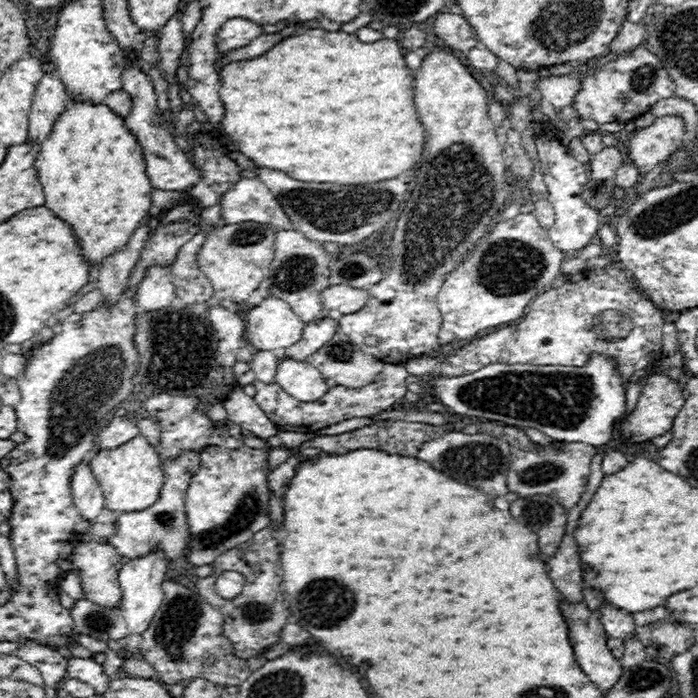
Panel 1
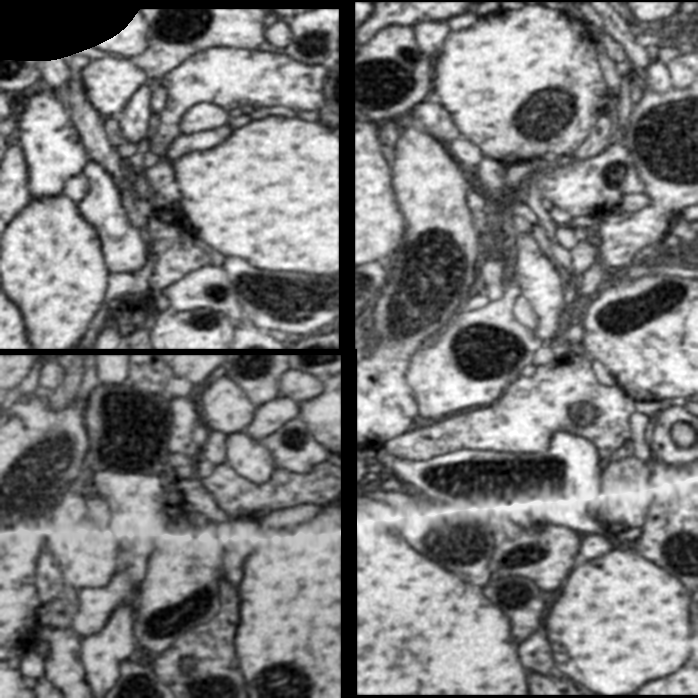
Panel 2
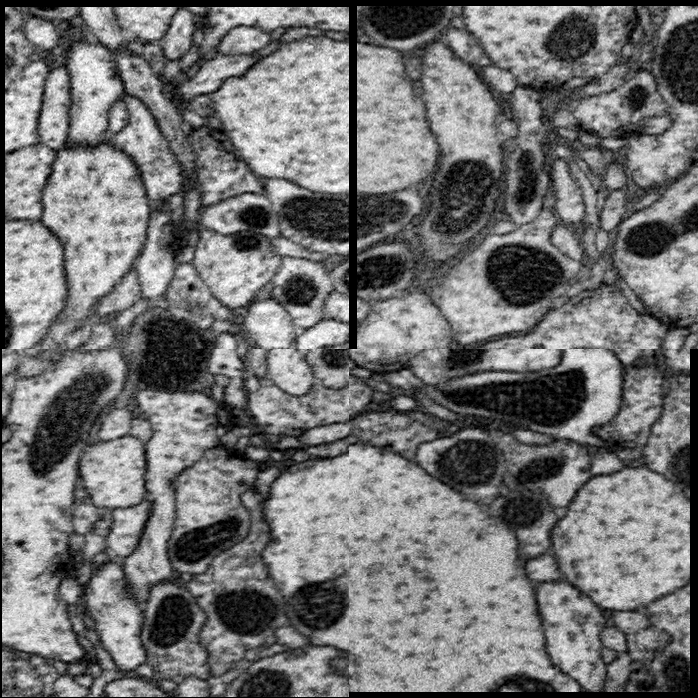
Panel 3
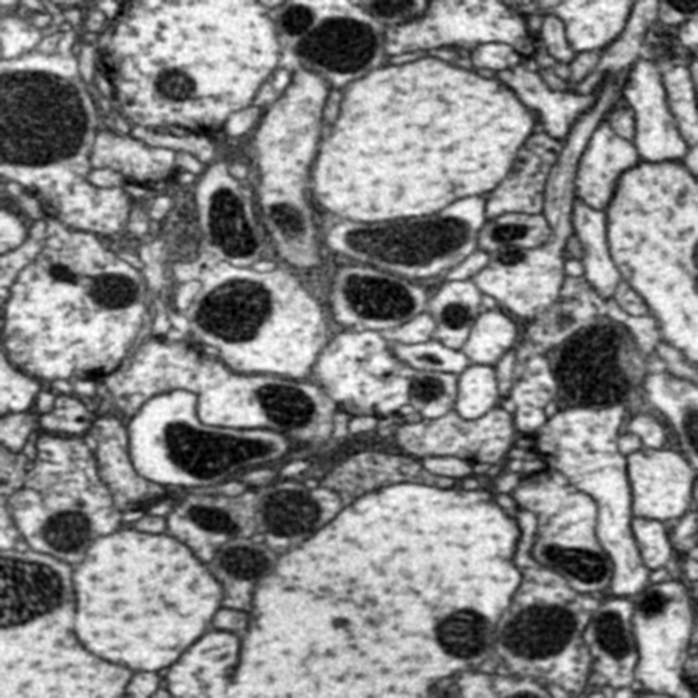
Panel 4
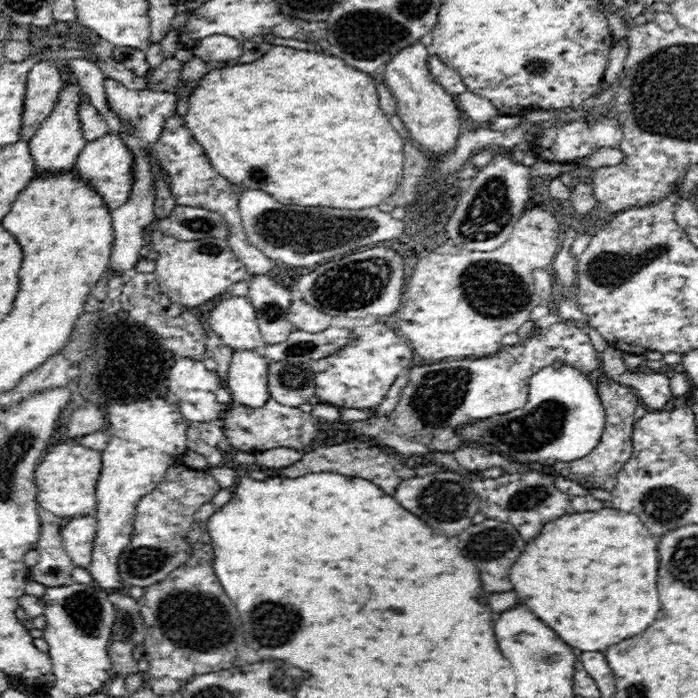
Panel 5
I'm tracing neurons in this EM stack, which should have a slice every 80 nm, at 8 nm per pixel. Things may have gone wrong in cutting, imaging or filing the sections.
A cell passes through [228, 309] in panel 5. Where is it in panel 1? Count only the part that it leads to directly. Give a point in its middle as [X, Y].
[273, 326]

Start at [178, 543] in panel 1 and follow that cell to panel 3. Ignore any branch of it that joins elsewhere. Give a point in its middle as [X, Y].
[129, 523]

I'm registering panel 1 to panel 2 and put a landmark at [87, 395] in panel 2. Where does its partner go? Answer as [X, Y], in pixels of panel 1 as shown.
[130, 314]

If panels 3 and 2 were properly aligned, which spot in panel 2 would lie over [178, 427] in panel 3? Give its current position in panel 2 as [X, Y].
[133, 506]

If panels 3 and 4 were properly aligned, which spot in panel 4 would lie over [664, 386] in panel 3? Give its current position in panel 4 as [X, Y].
[90, 452]

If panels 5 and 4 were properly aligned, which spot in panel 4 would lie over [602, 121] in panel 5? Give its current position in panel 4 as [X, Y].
[115, 141]

